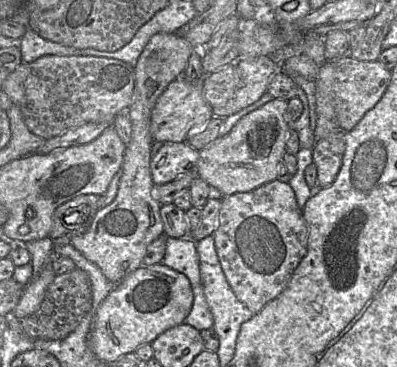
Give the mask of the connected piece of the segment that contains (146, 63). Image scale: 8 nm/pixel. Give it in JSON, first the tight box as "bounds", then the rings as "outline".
{"bounds":[69,33,193,283],"outline":[[[157,33],[144,47],[135,66],[135,89],[128,108],[132,137],[124,153],[117,195],[110,204],[95,213],[85,232],[69,237],[69,243],[95,263],[113,283],[119,283],[143,266],[148,245],[164,233],[160,216],[162,204],[154,198],[155,184],[150,167],[154,143],[150,132],[151,112],[166,87],[177,77],[182,77],[192,51],[193,46],[188,40],[177,33]]]}

